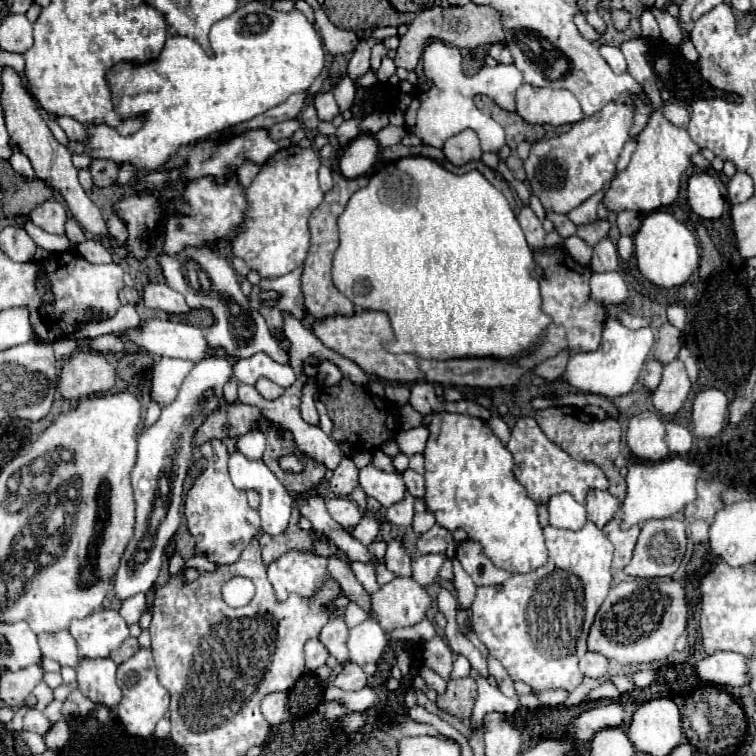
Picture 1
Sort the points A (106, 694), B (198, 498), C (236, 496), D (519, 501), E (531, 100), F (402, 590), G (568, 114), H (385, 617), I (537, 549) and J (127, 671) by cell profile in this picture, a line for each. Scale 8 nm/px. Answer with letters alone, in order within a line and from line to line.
A
B C
D I
E G
F H
J

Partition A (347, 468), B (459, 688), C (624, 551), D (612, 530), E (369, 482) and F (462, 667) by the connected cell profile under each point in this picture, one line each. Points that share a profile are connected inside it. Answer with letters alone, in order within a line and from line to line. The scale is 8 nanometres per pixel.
A
B
C D
E
F

